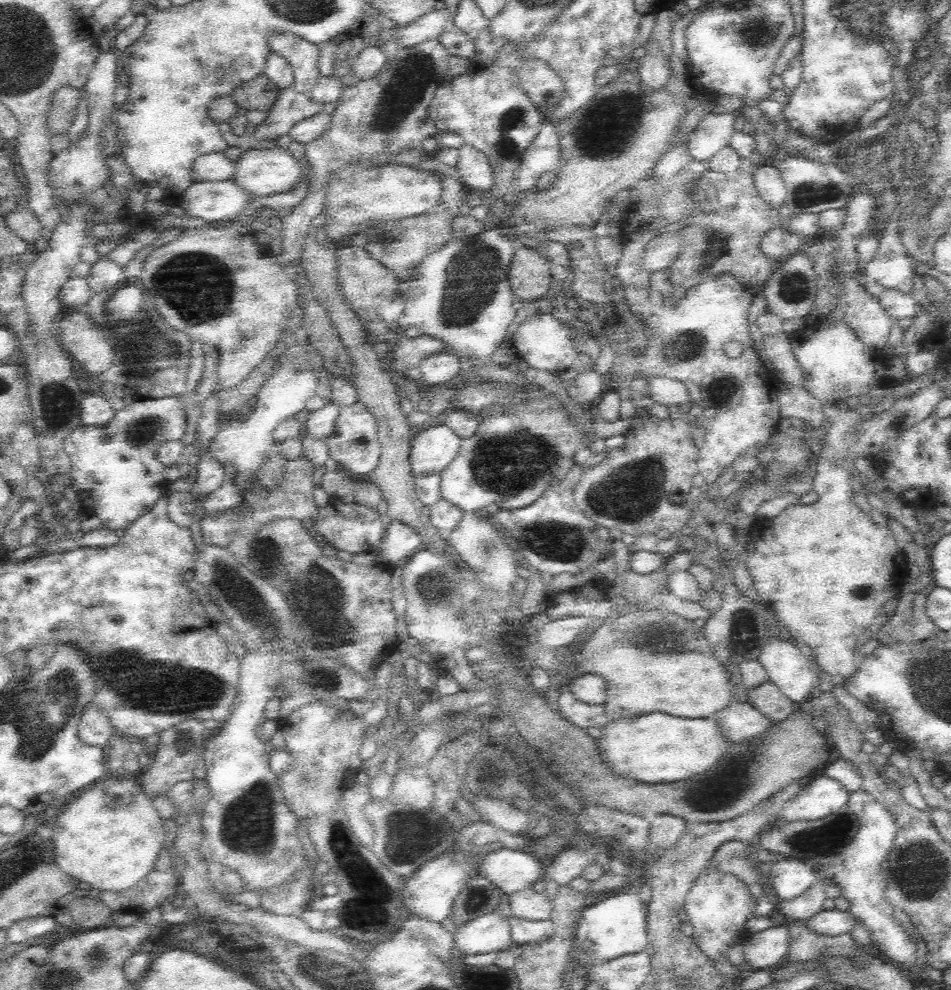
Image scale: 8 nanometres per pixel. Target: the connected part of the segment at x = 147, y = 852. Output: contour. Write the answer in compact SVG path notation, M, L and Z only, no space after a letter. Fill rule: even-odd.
M106 778L86 786L86 790L56 818L52 856L66 874L80 882L98 890L124 892L140 884L140 880L152 872L164 848L164 830L164 820L138 782Z

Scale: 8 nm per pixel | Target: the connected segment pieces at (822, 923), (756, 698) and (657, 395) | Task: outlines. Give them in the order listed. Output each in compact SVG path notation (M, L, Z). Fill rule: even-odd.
M822 910L802 924L808 926L808 930L816 932L818 936L842 936L842 934L850 934L850 930L856 926L856 922L858 922L858 918L850 910L848 912Z
M766 682L758 688L746 690L748 694L748 702L762 712L766 718L780 722L784 718L788 718L788 714L792 714L792 700L788 696L784 696L780 692L780 688L772 682Z
M652 378L648 380L648 396L668 408L674 406L684 406L684 404L692 404L692 394L688 390L688 386L680 380L672 380L672 378Z

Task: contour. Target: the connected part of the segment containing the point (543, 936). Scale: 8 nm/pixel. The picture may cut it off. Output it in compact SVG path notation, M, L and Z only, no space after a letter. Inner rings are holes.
M508 918L510 922L510 934L514 946L536 946L536 944L548 944L548 940L554 940L554 922L552 920L522 920L522 918Z

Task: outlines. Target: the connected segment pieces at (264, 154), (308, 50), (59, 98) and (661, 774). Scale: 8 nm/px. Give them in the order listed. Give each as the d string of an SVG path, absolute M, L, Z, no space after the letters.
M270 146L270 148L254 148L254 150L246 150L238 162L234 164L234 174L232 180L250 196L250 198L262 198L262 196L274 196L280 192L288 192L292 190L302 178L306 178L308 168L304 164L300 164L290 150L278 148L278 146Z
M278 34L270 40L270 50L282 56L292 72L294 72L294 90L296 92L312 92L316 82L322 78L320 74L320 46L292 34Z
M60 88L56 92L56 96L52 98L52 108L48 112L48 128L52 136L70 130L76 118L78 102L80 102L80 90L76 88Z
M652 712L630 720L606 722L598 748L610 772L642 784L676 784L712 768L728 748L726 738L714 718L680 720L664 712Z

